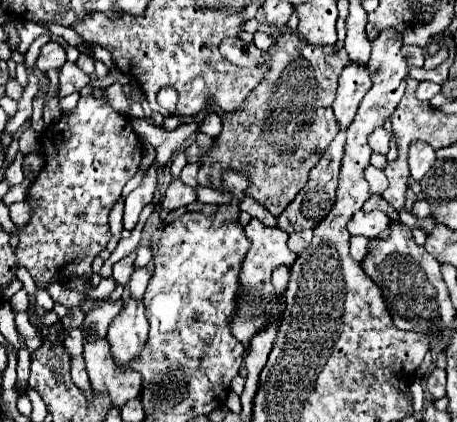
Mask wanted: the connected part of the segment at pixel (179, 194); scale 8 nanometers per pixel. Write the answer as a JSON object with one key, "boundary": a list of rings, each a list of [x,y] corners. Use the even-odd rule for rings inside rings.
{"boundary":[[[180,178],[172,179],[168,189],[166,189],[166,197],[162,199],[162,207],[168,209],[178,209],[178,207],[186,207],[188,203],[196,201],[195,189],[186,187]]]}

